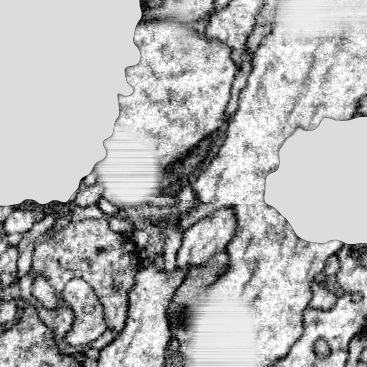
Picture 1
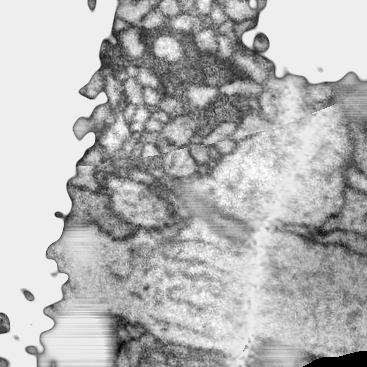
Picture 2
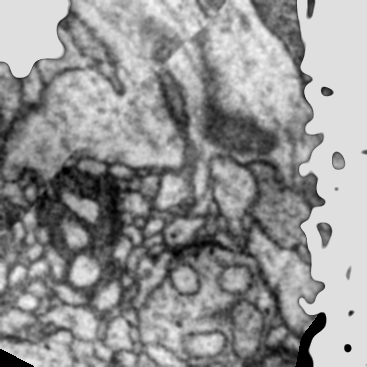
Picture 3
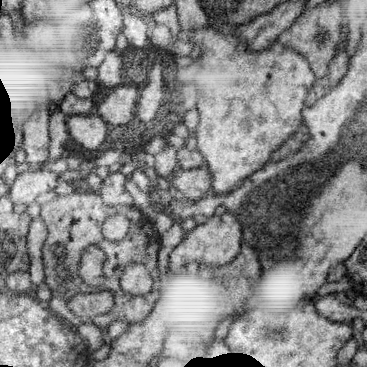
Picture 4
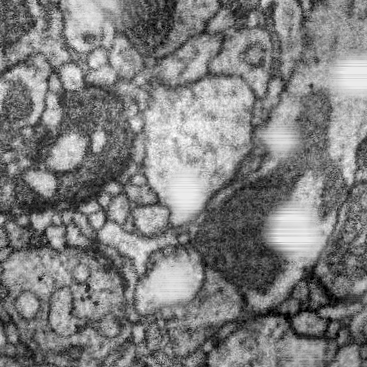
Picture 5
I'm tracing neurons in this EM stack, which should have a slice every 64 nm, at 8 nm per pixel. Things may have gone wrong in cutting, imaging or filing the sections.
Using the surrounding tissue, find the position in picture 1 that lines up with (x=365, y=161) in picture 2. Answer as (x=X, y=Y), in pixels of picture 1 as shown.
(x=181, y=16)

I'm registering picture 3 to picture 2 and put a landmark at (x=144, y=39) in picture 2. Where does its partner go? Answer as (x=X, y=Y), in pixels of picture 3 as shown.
(x=95, y=293)

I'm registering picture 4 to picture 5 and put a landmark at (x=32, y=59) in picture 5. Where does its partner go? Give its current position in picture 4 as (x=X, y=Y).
(x=101, y=8)

